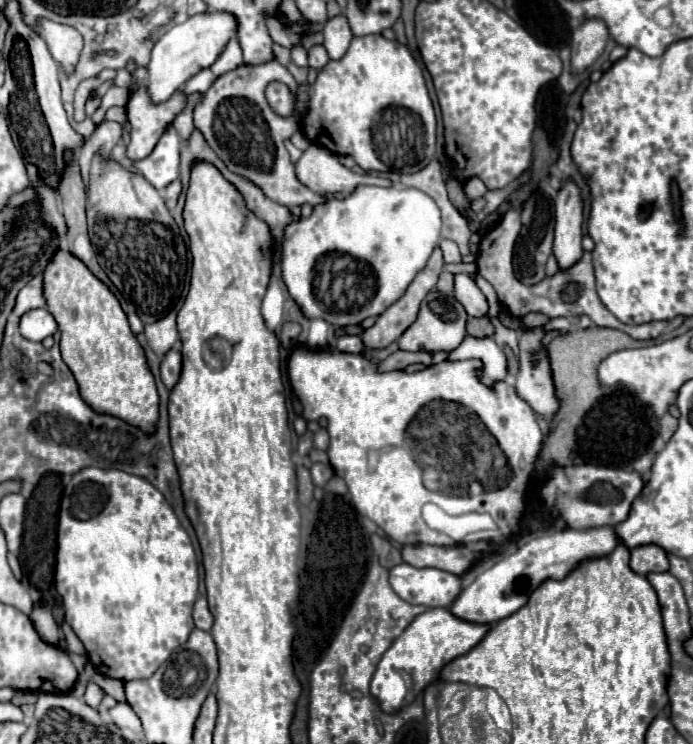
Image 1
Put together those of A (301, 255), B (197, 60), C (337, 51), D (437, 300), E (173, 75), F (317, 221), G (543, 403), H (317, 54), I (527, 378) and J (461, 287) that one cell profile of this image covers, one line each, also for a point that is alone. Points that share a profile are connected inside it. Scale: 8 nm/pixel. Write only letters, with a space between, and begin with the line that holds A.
A F
B E
C
D
G I
H
J

